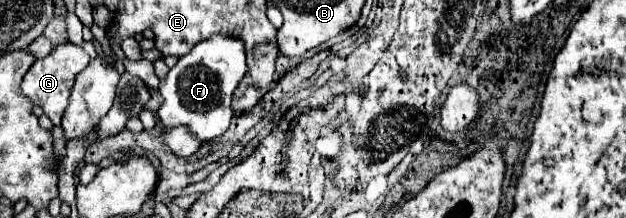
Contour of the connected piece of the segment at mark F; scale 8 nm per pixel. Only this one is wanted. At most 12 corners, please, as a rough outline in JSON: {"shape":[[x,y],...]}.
{"shape":[[213,34],[161,80],[161,126],[203,142],[235,116],[245,42]]}

